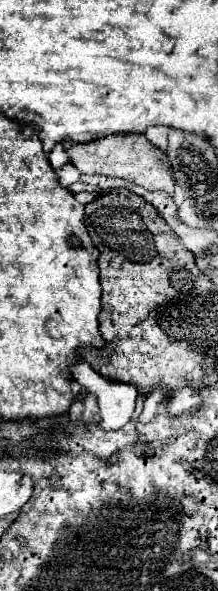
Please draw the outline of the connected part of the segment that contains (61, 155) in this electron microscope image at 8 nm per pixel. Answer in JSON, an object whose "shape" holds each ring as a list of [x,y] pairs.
{"shape":[[[56,144],[56,146],[52,148],[52,152],[48,154],[48,160],[50,160],[50,164],[52,164],[54,170],[62,168],[64,164],[68,164],[68,154],[66,154],[64,144]]]}

